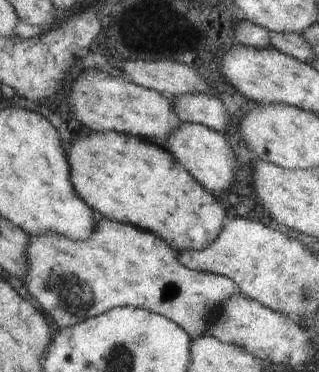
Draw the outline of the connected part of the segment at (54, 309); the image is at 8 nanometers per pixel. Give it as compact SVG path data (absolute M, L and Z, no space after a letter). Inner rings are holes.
M101 218L95 226L89 240L71 240L57 232L30 236L30 245L26 250L26 277L21 281L28 293L39 302L41 308L52 316L58 327L74 327L100 314L117 307L135 307L152 313L159 313L179 323L191 339L205 336L202 332L220 311L222 302L233 293L241 293L236 282L223 275L196 271L179 262L179 252L161 240L159 236L139 230L129 224L119 224L107 218Z

